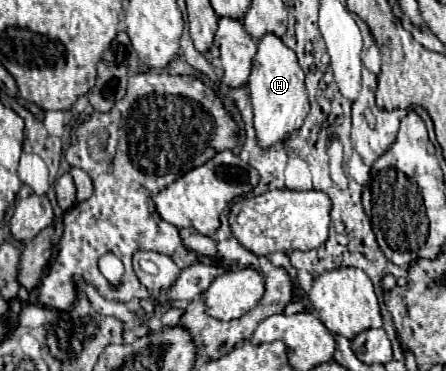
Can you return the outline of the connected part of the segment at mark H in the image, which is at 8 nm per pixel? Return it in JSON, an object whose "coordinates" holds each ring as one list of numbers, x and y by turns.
{"coordinates":[[266,34,258,40,258,52,252,62,248,88,254,106,254,128,262,148,270,148,288,140,290,134,302,126,310,112,308,92,304,86,304,70,300,68,294,50,290,50,274,34]]}

